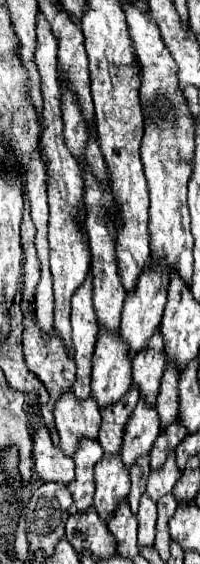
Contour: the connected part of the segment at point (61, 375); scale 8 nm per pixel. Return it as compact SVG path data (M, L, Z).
M27 306L23 308L23 348L25 348L25 360L29 370L33 370L39 380L45 384L47 392L49 392L49 402L45 406L41 406L41 414L45 420L53 418L53 402L57 402L57 398L61 396L61 390L71 390L73 382L75 382L75 362L73 358L67 354L67 350L63 350L63 342L59 342L59 336L53 332L49 332L47 338L43 338L43 332L37 324L37 316L35 310L31 310L31 314L27 314Z

